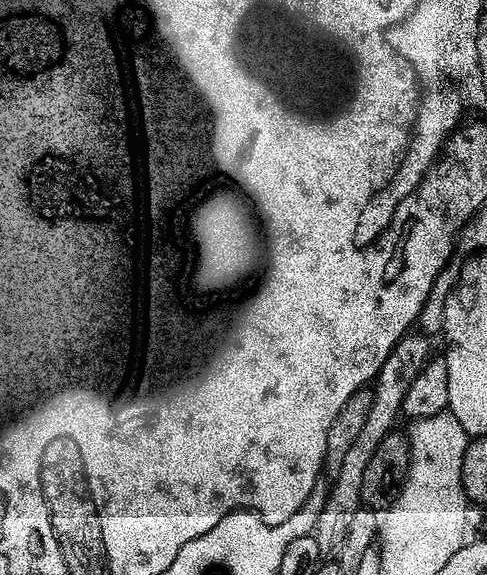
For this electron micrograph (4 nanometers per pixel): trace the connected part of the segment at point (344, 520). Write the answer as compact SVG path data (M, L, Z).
M409 332L396 344L394 351L390 351L386 363L382 363L380 374L374 382L372 406L370 416L366 419L366 427L362 427L362 432L354 439L350 451L346 451L346 459L342 459L342 467L334 475L333 481L336 482L333 483L332 490L327 490L318 519L314 522L314 536L321 558L339 558L346 543L346 535L350 532L354 514L362 507L362 478L366 472L366 463L370 463L374 451L378 451L378 443L382 443L382 439L386 439L386 435L393 432L395 425L392 424L395 423L396 416L401 416L410 385L414 383L414 379L418 379L418 373L433 356L428 341L429 338L419 332Z

